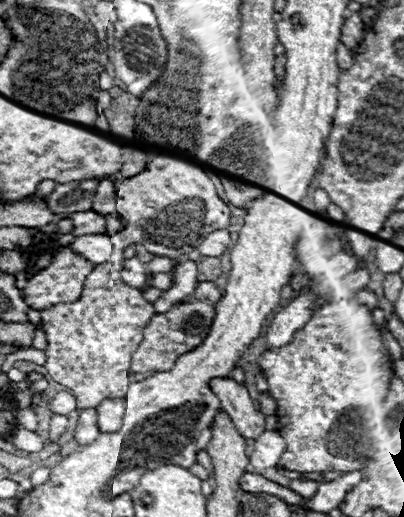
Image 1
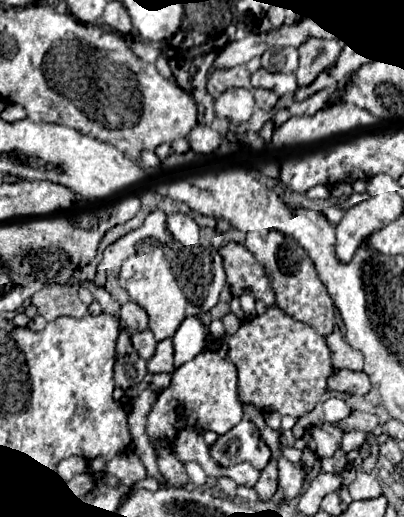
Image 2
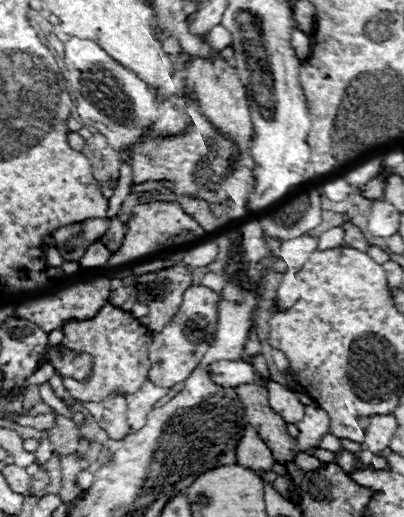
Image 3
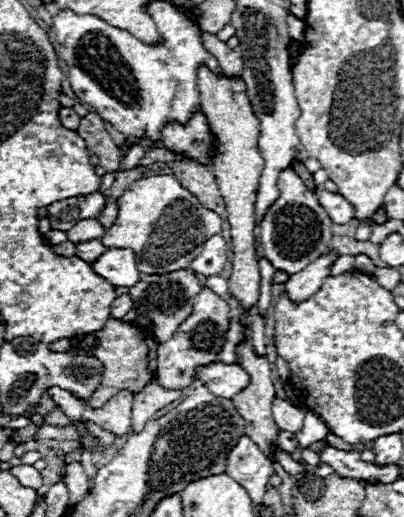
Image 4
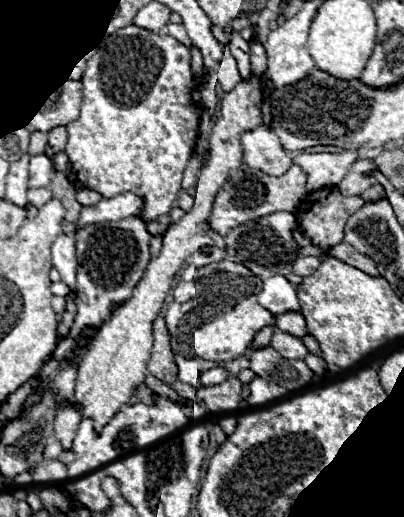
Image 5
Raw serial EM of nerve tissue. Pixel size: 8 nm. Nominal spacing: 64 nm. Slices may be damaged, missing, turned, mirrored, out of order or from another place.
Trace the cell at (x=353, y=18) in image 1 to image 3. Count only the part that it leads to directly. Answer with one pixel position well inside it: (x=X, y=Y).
(x=304, y=10)

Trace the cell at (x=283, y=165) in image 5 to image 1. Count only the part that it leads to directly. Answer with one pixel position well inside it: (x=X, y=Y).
(x=234, y=399)

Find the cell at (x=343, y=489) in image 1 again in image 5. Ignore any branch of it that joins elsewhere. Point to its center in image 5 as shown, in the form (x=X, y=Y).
(x=155, y=14)

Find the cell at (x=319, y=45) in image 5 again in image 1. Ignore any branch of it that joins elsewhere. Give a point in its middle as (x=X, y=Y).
(x=170, y=508)

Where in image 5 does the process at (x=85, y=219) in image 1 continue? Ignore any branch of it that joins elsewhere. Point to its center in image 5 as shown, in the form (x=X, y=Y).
(x=293, y=323)

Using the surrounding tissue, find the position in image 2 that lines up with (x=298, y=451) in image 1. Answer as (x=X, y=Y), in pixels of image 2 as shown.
(x=392, y=163)

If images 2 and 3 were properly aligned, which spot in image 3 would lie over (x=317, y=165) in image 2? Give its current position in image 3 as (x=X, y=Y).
(x=304, y=353)

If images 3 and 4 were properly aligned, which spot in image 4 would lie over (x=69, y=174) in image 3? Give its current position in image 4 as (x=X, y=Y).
(x=61, y=152)

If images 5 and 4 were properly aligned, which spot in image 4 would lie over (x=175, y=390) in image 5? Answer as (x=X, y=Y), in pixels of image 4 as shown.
(x=169, y=160)

